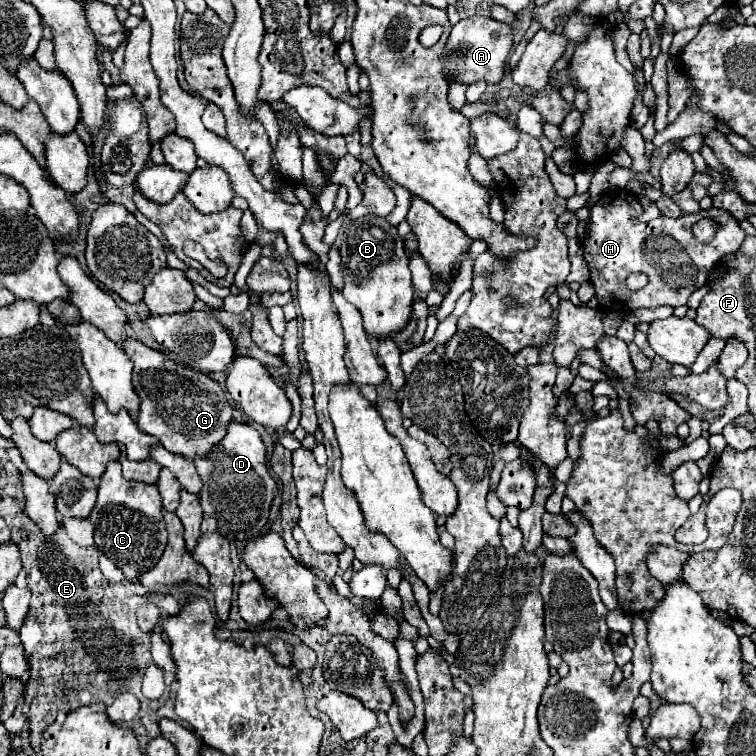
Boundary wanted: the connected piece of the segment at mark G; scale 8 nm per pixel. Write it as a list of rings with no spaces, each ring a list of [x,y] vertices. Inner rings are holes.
[[[126,338],[122,350],[134,364],[134,390],[142,398],[138,428],[156,436],[172,454],[184,458],[206,456],[226,436],[228,424],[234,420],[234,406],[228,392],[208,374],[172,362],[164,352],[152,350],[146,344]]]

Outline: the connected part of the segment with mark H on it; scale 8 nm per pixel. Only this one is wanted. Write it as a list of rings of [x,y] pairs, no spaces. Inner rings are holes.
[[[610,190],[590,208],[590,234],[582,240],[582,250],[602,310],[628,312],[664,304],[684,306],[690,294],[708,282],[716,264],[724,256],[734,254],[746,238],[736,218],[718,208],[702,210],[694,216],[684,214],[682,218],[660,216],[650,222],[632,222],[636,216],[640,216],[640,202],[628,190]],[[702,218],[711,218],[718,224],[716,235],[708,244],[698,242],[692,232],[692,226]],[[632,272],[644,272],[648,276],[648,284],[642,290],[634,292],[626,286],[626,278]]]

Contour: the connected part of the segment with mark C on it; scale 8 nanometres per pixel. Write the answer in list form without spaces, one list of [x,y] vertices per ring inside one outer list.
[[[110,462],[100,486],[98,500],[90,514],[90,522],[94,524],[94,542],[96,548],[112,560],[128,580],[138,580],[144,572],[156,566],[160,560],[168,532],[162,518],[162,500],[158,488],[154,484],[138,484],[122,478],[120,462]]]

